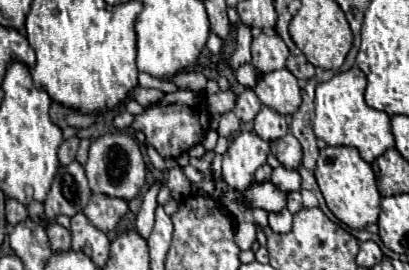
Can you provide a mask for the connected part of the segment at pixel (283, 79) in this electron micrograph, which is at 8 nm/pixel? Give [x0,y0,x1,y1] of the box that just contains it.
[254,68,302,116]

